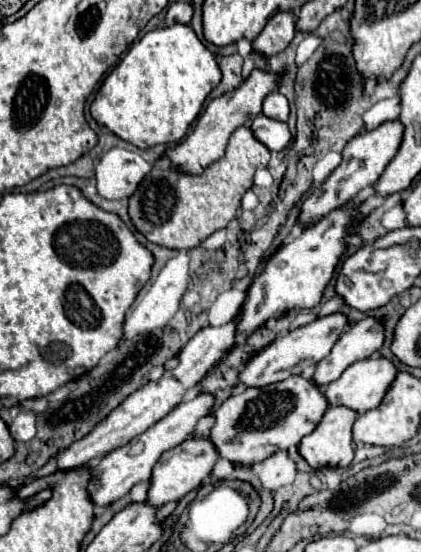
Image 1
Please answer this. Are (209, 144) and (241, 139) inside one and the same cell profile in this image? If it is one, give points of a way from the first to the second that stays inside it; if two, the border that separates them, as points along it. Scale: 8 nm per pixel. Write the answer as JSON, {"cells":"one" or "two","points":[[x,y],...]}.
{"cells":"two","points":[[168,163],[190,174],[202,174],[212,162],[216,162],[216,160],[224,156],[230,136],[236,128],[240,128],[240,126],[250,127]]}

